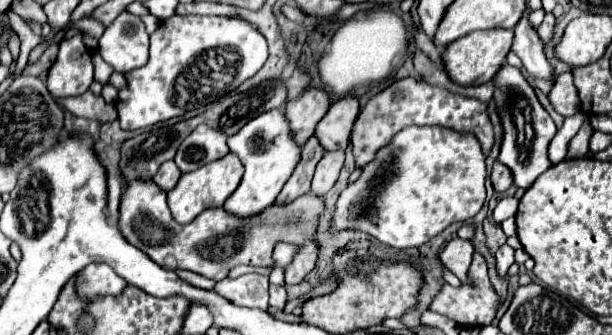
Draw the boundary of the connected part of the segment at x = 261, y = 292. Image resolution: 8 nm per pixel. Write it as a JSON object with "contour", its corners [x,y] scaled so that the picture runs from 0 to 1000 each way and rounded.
{"contour":[[[399,818],[382,836],[366,830],[350,866],[379,907],[438,925],[438,824]]]}

